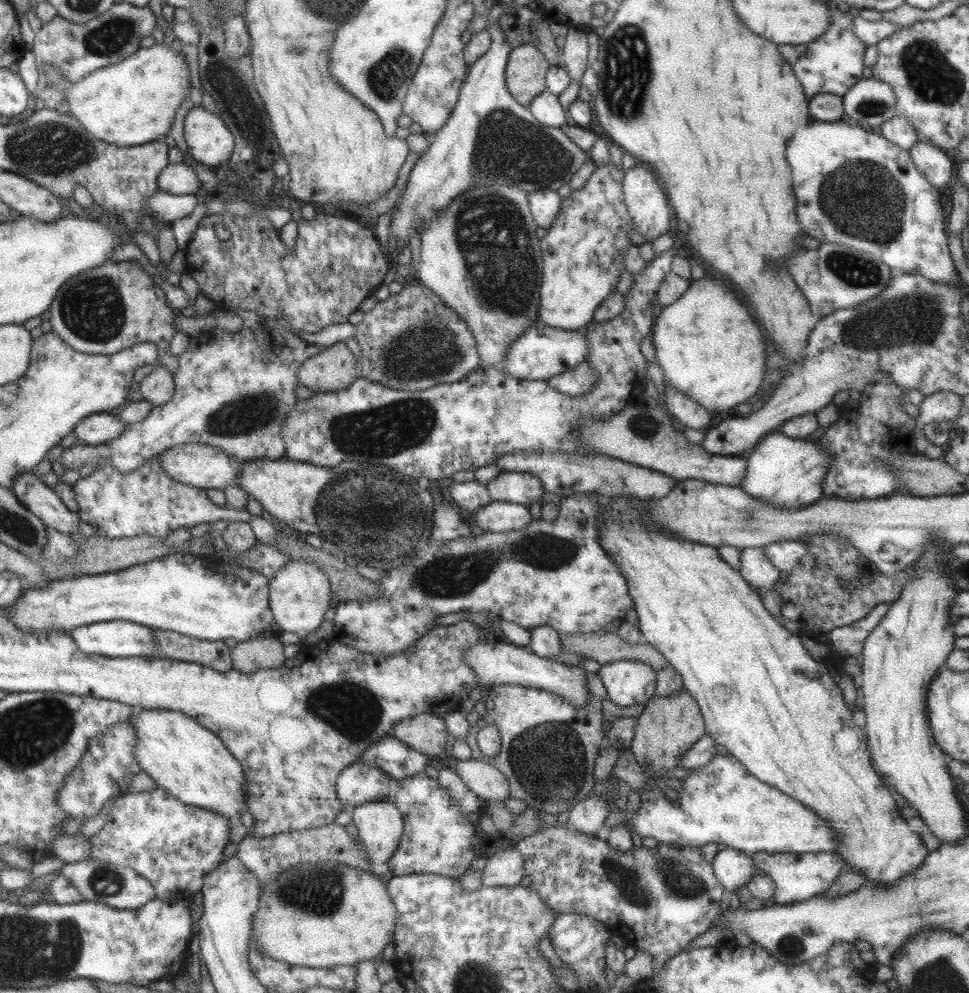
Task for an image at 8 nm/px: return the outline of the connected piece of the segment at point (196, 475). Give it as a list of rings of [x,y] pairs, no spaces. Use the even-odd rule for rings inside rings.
[[[183,444],[163,450],[159,454],[164,472],[180,484],[188,484],[198,489],[223,489],[237,477],[241,463],[232,460],[219,446],[208,444]]]

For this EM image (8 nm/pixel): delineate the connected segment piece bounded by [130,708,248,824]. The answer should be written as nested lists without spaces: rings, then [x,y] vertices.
[[[138,709],[137,715],[130,718],[136,731],[136,750],[134,756],[140,769],[160,788],[166,789],[183,803],[199,806],[223,814],[230,822],[238,823],[240,808],[245,807],[248,781],[244,779],[244,770],[240,761],[234,758],[222,743],[222,740],[204,726],[196,723],[188,715],[174,710]]]

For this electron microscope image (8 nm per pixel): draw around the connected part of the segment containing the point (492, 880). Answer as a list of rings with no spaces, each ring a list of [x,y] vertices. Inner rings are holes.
[[[515,846],[490,853],[489,861],[482,870],[484,886],[514,886],[525,876],[525,858]]]

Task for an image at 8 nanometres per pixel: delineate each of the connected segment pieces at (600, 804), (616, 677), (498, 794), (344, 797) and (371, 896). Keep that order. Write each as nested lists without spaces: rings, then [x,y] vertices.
[[[601,792],[599,795],[590,795],[583,801],[577,802],[568,811],[568,822],[565,826],[594,836],[608,818],[610,798],[610,794]]]
[[[617,660],[601,665],[597,674],[610,700],[621,707],[646,704],[654,697],[657,672],[639,660]]]
[[[458,759],[454,772],[460,776],[460,780],[468,789],[485,802],[500,802],[511,796],[510,786],[504,774],[487,762]]]
[[[356,761],[337,779],[337,795],[344,806],[355,808],[365,802],[388,795],[392,779],[370,762]]]
[[[337,860],[309,862],[295,866],[260,886],[260,909],[254,919],[251,942],[256,943],[270,958],[292,966],[331,968],[354,966],[365,960],[376,960],[384,948],[393,942],[397,925],[397,908],[386,888],[387,883],[371,872],[346,866]]]

